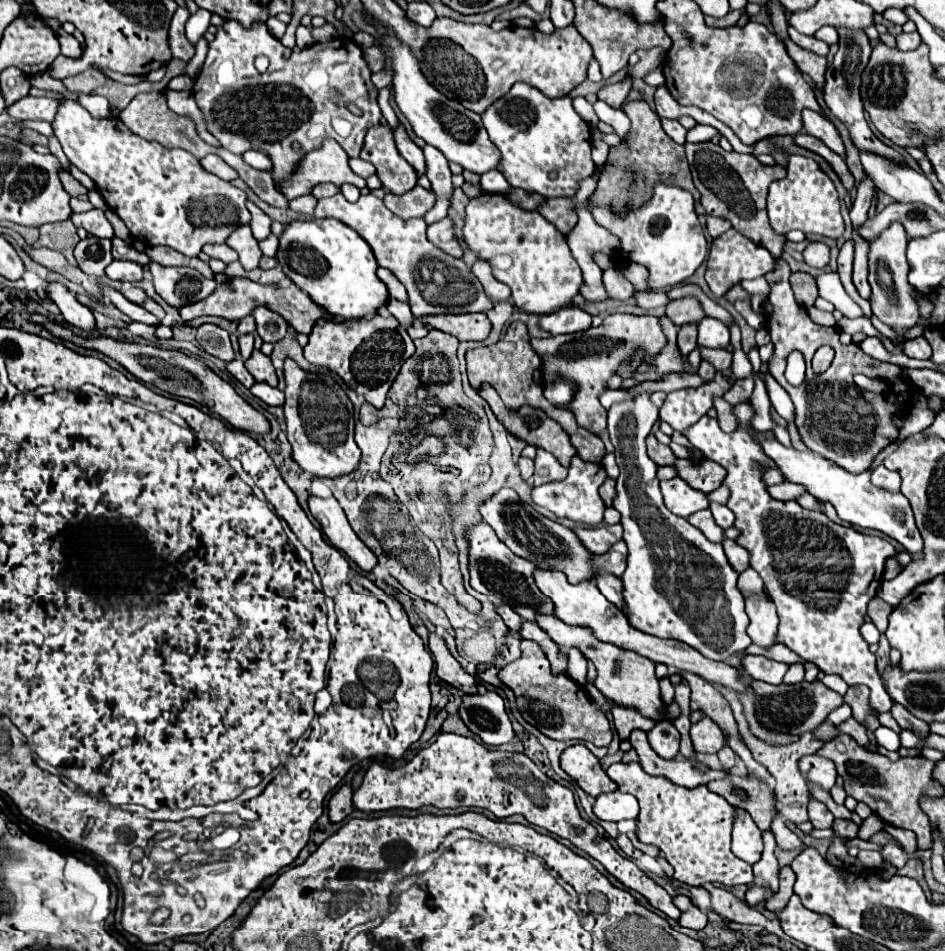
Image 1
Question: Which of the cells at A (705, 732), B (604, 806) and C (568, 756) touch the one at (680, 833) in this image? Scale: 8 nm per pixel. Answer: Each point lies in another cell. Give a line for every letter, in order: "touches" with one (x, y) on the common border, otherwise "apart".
A: apart
B: touches (635, 798)
C: touches (612, 780)

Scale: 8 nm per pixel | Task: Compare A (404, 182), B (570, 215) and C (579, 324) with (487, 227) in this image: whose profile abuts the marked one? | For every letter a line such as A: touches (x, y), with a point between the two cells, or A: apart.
A: apart
B: touches (550, 222)
C: touches (554, 310)

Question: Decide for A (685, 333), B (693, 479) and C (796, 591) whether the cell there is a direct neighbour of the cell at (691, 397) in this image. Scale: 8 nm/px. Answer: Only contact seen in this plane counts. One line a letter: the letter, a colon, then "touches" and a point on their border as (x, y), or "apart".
A: apart
B: apart
C: touches (693, 423)

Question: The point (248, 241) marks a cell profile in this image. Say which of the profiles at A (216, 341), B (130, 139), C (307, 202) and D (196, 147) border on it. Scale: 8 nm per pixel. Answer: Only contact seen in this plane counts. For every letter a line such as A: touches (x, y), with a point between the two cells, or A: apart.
A: apart
B: touches (233, 230)
C: apart
D: apart

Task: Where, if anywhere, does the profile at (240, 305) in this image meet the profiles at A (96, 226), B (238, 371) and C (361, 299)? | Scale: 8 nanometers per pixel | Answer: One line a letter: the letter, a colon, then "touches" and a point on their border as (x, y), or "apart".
A: apart
B: apart
C: touches (318, 304)

